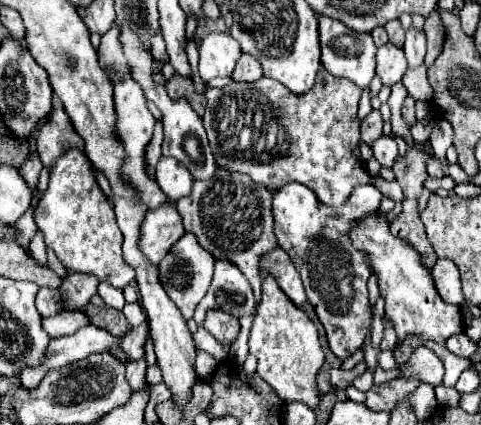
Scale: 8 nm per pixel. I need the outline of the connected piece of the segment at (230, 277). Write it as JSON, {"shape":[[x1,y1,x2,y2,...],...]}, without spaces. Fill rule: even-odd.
{"shape":[[216,260,214,280,208,294,198,304,194,320,204,322,204,314,210,308,222,308,228,314,236,314,236,318,254,312,252,286,242,274,242,270,238,270,238,266,234,266,232,262]]}

